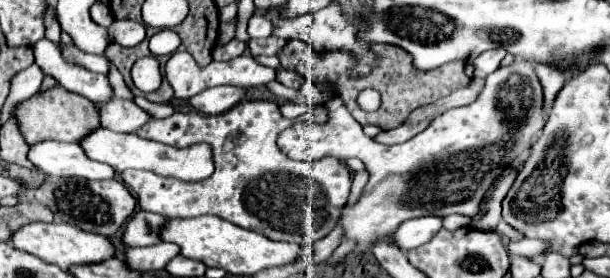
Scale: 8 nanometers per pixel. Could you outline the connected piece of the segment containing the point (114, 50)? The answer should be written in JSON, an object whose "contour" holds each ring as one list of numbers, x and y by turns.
{"contour":[[147,27,147,37,135,45,135,47,123,47,123,45,117,45,117,43,109,43,107,49,105,49,105,57,121,71,127,87,133,91,133,95,141,95,141,91,133,85,131,81,131,67,133,63,139,59,139,57,145,57,149,55,149,39,157,33,157,29,153,27]]}

